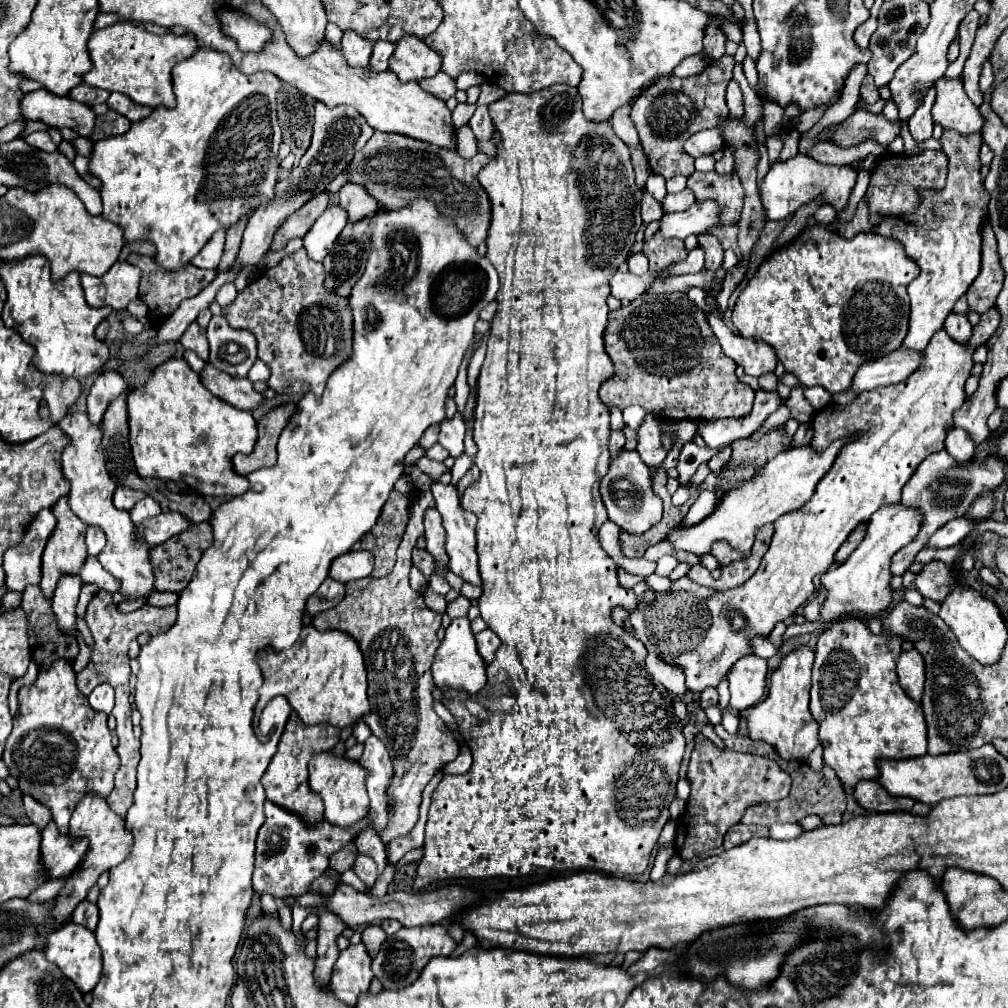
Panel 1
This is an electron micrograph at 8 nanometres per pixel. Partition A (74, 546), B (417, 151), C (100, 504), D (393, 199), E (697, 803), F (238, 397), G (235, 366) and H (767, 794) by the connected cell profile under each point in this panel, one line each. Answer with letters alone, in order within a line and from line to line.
A
B D
C
E H
F
G

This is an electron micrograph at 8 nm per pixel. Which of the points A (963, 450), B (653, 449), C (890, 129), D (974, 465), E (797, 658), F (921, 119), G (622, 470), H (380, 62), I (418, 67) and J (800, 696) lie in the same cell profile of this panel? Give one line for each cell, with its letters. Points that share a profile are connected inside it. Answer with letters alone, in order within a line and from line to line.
A
B
C
D
E J
F
G
H
I

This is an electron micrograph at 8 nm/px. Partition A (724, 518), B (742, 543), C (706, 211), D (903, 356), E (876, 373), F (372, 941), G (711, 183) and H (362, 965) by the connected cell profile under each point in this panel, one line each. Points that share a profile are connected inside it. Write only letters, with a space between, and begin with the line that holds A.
A B
C
D E
F
G
H

